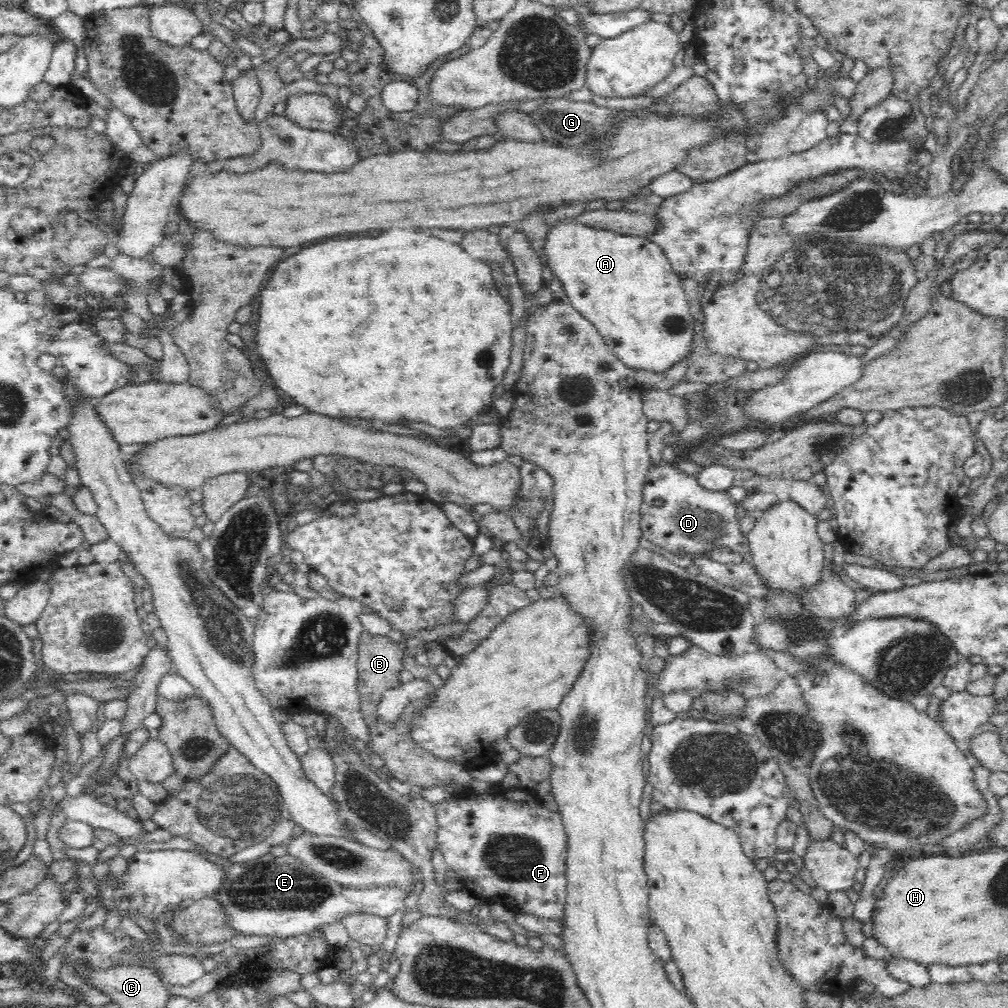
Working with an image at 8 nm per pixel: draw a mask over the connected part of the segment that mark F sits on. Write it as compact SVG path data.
M512 788L504 794L473 791L470 796L455 797L436 805L440 809L437 847L444 854L448 868L460 874L465 888L478 901L504 902L513 911L563 920L568 889L568 835L559 811L544 807L533 791L523 788Z

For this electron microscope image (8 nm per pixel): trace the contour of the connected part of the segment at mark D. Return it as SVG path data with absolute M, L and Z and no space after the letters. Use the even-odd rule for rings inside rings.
M662 463L651 467L643 493L641 535L652 543L681 556L704 553L717 544L726 545L743 555L749 553L749 542L740 532L734 500L726 491L710 490L700 483L698 477ZM654 500L664 500L664 504L653 506Z

